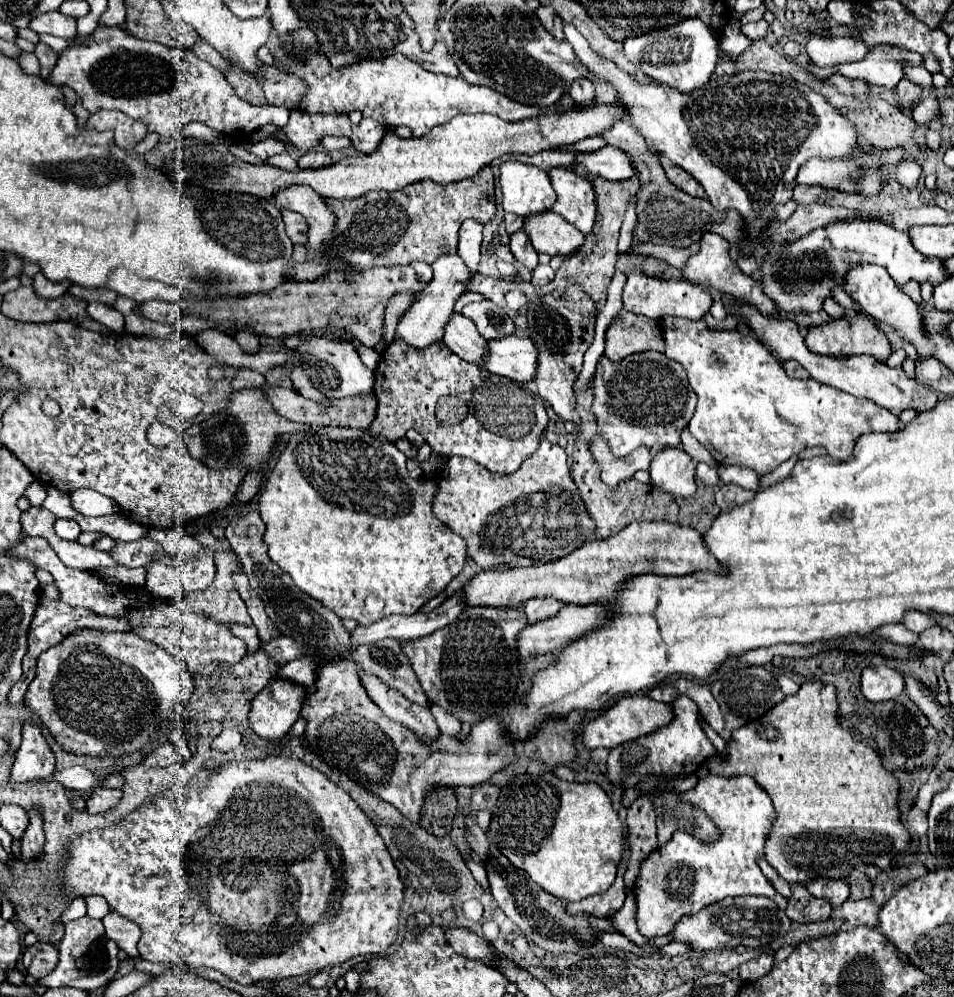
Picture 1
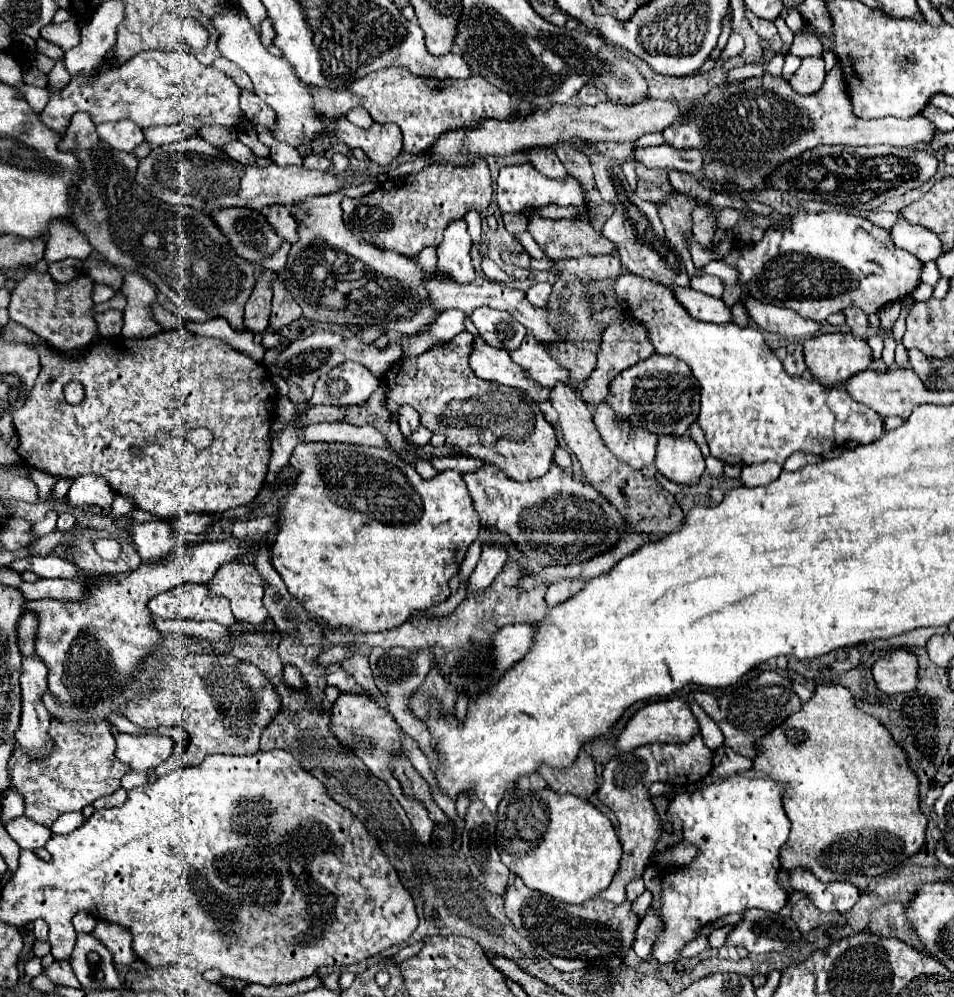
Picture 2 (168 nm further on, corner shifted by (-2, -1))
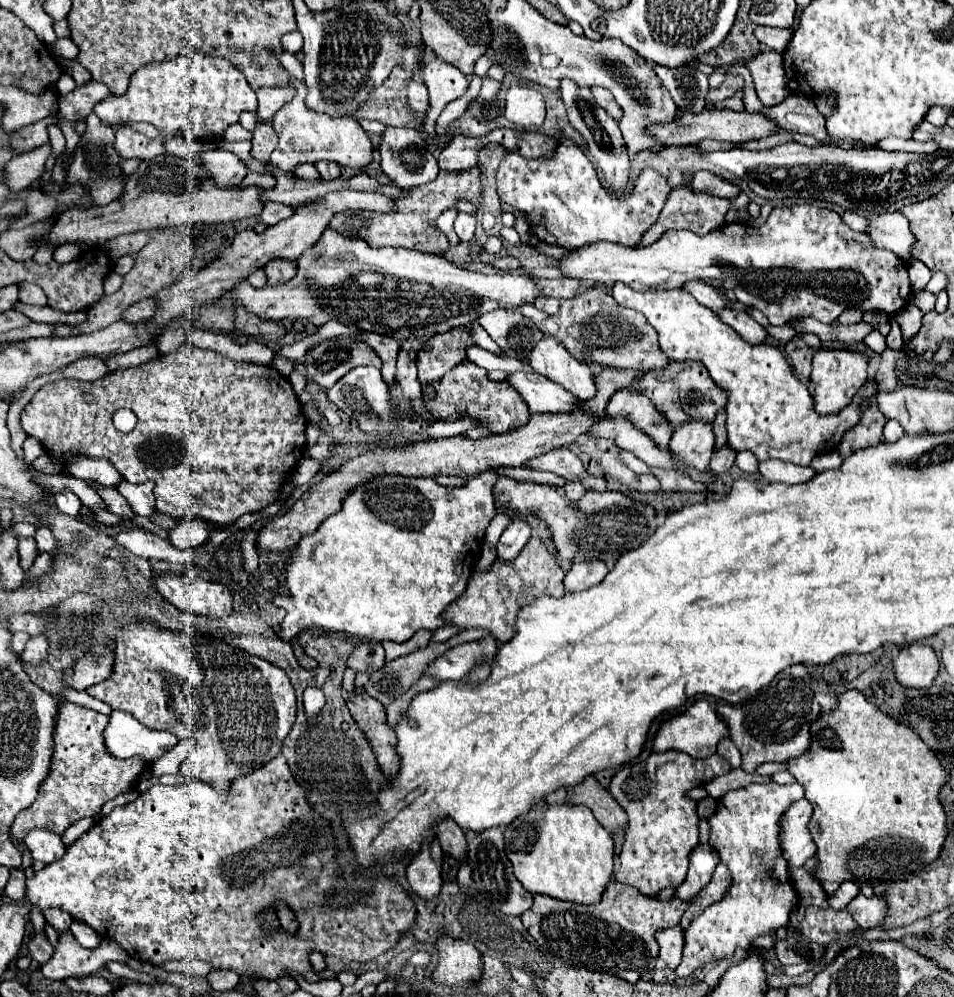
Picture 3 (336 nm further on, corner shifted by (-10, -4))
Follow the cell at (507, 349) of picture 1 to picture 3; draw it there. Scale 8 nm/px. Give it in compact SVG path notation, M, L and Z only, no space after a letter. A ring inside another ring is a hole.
M543 337L531 351L529 363L539 375L563 385L581 401L589 401L595 397L597 389L591 367L575 359L557 339Z

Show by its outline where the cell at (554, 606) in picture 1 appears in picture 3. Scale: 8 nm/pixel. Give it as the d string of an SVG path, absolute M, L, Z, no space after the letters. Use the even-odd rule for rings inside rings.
M575 559L571 571L565 575L565 589L567 591L583 591L603 581L609 573L607 565L599 559Z

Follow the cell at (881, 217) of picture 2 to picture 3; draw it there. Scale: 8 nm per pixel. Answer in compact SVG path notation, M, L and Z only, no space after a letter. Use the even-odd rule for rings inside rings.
M835 207L835 211L841 215L841 219L845 221L845 223L849 223L849 227L851 229L855 229L855 231L863 231L867 225L867 219L863 217L863 215L859 215L859 213L855 213L855 211L847 211L847 209L841 209L841 207Z

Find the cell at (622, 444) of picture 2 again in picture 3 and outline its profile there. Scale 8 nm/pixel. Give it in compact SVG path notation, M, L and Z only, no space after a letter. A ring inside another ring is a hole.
M631 389L617 391L609 399L605 413L621 415L629 419L635 427L639 427L641 431L647 431L647 435L663 449L671 441L671 435L673 435L671 423L667 423L667 419L655 409L651 399L647 399L643 393L637 393Z

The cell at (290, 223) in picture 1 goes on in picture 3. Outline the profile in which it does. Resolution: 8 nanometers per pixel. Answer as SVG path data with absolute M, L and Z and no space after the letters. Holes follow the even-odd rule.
M269 201L269 203L263 205L261 221L263 221L267 227L271 227L271 225L275 225L275 223L279 223L279 221L291 217L291 215L293 215L293 207L283 205L283 203L271 203L271 201Z

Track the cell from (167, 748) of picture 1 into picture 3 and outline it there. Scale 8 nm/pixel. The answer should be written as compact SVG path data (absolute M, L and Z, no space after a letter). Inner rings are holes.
M113 711L103 731L107 751L117 759L129 759L141 755L149 763L177 745L177 737L167 731L149 729L139 723L131 713Z

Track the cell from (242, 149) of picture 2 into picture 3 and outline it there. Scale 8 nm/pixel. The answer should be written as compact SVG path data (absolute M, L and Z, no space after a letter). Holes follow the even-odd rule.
M209 149L201 153L197 161L207 167L207 173L217 187L237 187L247 175L247 165L235 153L225 149Z

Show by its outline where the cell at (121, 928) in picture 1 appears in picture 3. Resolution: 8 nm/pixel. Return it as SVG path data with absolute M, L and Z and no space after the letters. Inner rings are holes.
M61 931L59 941L53 953L53 959L47 961L41 971L47 979L61 981L67 977L87 977L93 975L97 969L105 967L105 961L127 961L127 953L115 943L105 939L97 949L85 949L81 947L73 933Z

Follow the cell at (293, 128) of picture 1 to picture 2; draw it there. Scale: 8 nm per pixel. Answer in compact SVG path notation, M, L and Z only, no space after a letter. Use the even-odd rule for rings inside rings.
M345 116L335 118L335 130L331 134L337 142L351 148L361 148L373 162L385 166L393 162L403 148L402 133L397 124L371 124L369 128L359 128L351 124Z

